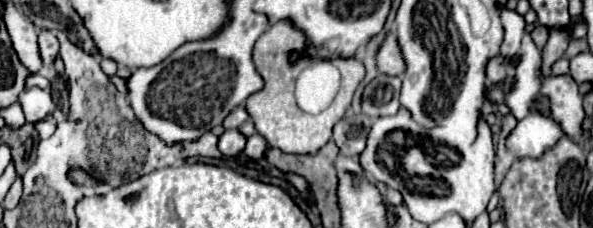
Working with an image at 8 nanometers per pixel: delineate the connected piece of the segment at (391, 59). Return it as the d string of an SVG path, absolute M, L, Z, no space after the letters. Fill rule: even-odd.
M393 31L387 33L387 37L381 43L375 59L377 59L377 69L381 73L385 73L385 75L403 73L405 63L403 63L403 57L401 57L401 51L399 51L399 45L397 45L397 37L395 37Z

